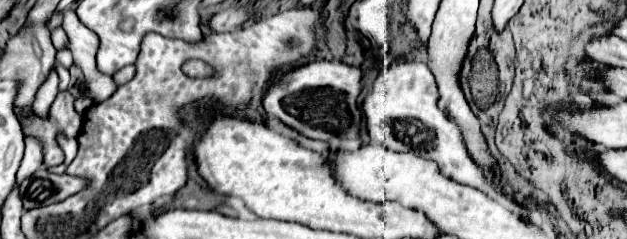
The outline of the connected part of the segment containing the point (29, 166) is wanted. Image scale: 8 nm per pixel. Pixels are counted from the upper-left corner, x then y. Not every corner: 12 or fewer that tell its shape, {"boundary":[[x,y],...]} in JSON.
{"boundary":[[34,137],[26,139],[24,159],[16,173],[22,183],[42,167],[40,143]]}

